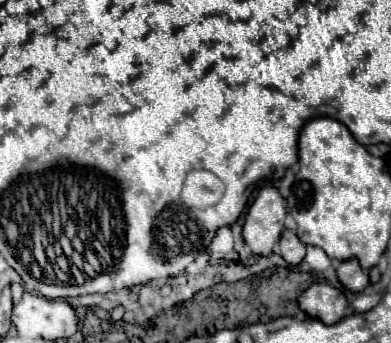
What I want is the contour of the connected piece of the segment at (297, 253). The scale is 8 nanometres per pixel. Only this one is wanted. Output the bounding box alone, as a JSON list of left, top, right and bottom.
[281,229,305,265]

